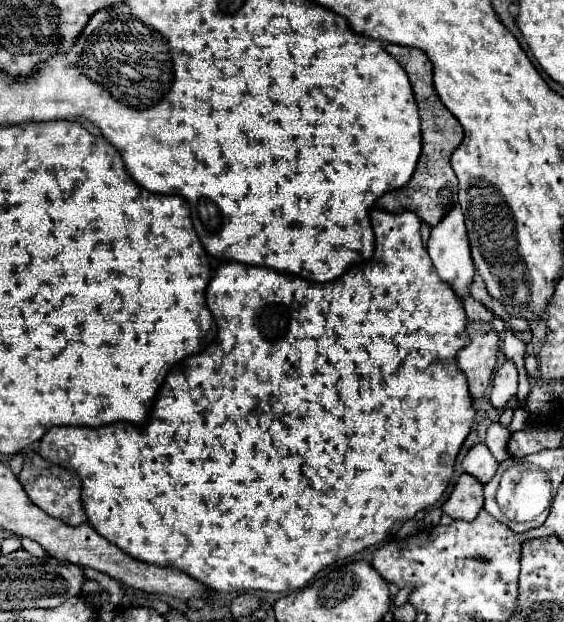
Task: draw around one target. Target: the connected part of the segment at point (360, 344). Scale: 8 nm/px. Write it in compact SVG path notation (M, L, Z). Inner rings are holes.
M372 210L370 212L370 222L372 222L372 230L376 236L376 246L374 246L374 256L368 262L362 264L354 264L350 266L342 276L338 276L332 282L326 284L316 284L316 282L308 282L302 280L300 276L290 276L290 274L282 274L282 272L274 272L272 268L262 268L262 266L248 266L248 264L238 264L238 262L224 262L216 268L208 288L206 288L206 302L208 308L218 324L218 340L220 342L212 342L206 350L188 356L186 360L182 360L176 370L172 368L162 384L162 390L156 396L156 404L154 410L150 414L150 418L146 420L146 424L136 426L136 424L126 424L126 422L114 422L114 424L106 424L106 426L98 426L98 428L86 428L86 426L58 426L58 428L50 428L50 432L46 432L46 436L42 436L38 450L42 454L42 458L46 458L48 462L74 470L76 476L80 478L82 484L82 506L84 512L90 520L90 524L96 528L96 532L100 536L106 536L106 540L110 540L112 544L118 544L118 548L122 548L126 554L134 556L136 560L142 560L146 564L158 564L164 568L174 568L180 572L186 572L188 576L192 576L194 580L202 582L206 588L216 590L216 592L244 592L244 590L264 590L264 592L292 592L302 588L316 572L320 572L322 568L330 566L332 562L346 559L360 552L372 544L380 544L386 536L394 534L400 530L400 526L410 520L418 510L424 510L428 506L432 506L446 490L452 472L454 472L454 460L456 454L464 442L464 438L470 432L472 420L474 420L474 408L472 408L472 398L468 394L468 386L466 386L466 376L462 372L458 372L456 368L456 352L460 348L464 348L466 344L470 344L470 338L466 332L466 314L464 314L464 306L458 300L458 296L438 278L438 274L434 272L432 260L428 256L428 250L424 248L422 240L420 240L420 220L412 211L402 211L402 214L390 214L384 210Z

